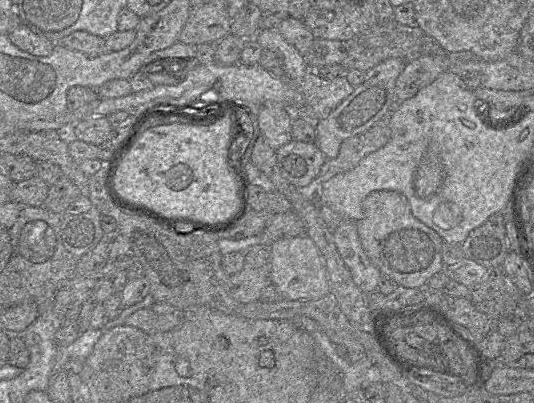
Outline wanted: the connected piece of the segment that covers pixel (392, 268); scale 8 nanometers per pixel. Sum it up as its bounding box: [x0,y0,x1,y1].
[357,190,443,288]

